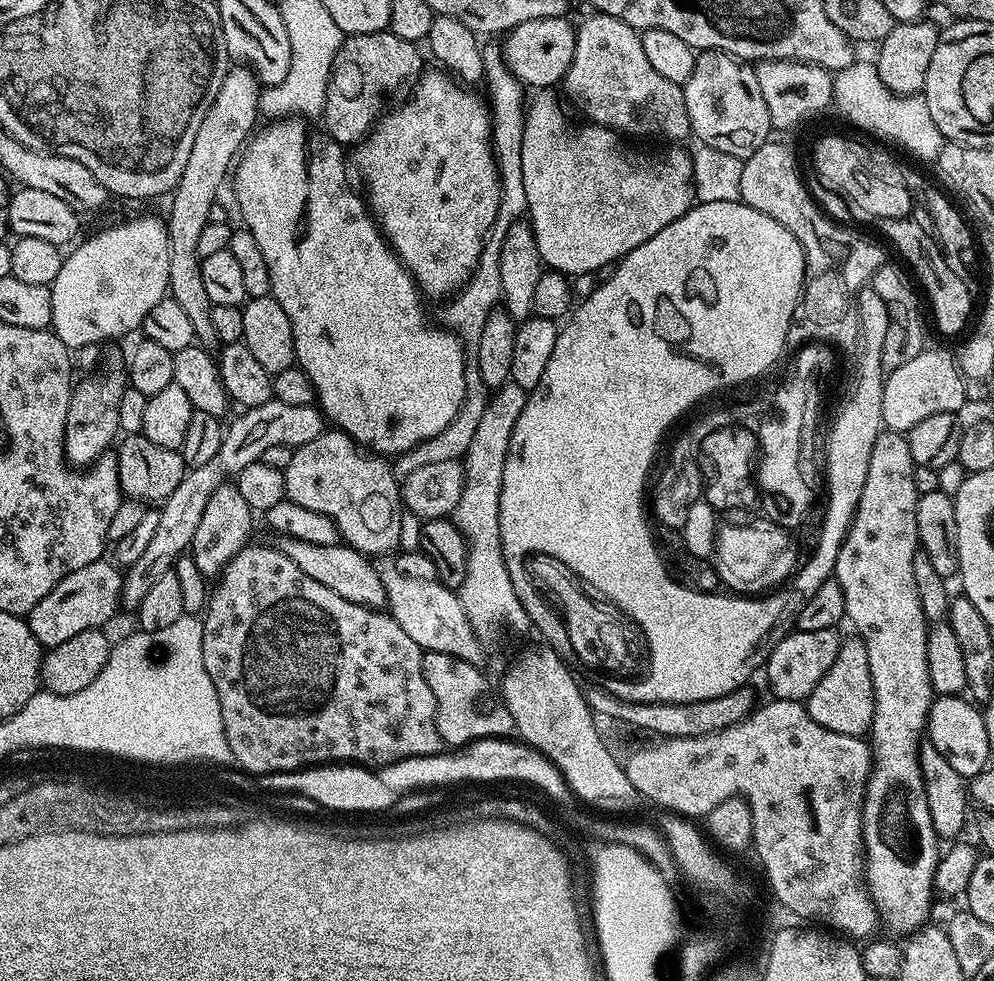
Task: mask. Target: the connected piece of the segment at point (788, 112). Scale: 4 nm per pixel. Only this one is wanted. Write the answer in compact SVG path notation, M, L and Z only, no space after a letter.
M762 60L755 65L758 86L762 89L762 98L766 98L766 110L772 119L773 129L796 128L803 120L816 116L827 104L833 103L832 82L833 73L827 68L819 68L813 64L803 64L797 60Z

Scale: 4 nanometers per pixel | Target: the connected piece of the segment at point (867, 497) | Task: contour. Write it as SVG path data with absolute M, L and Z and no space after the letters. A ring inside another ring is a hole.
M881 431L870 454L870 470L866 470L866 486L862 486L858 510L838 550L834 573L834 579L842 586L842 594L846 598L844 615L847 623L856 627L853 628L855 635L866 646L866 658L870 658L870 678L874 682L874 718L870 729L872 773L868 776L862 810L864 882L880 913L880 924L892 932L903 934L911 934L929 923L935 870L942 855L942 840L934 830L930 806L926 806L926 790L920 769L920 745L928 727L928 711L934 693L926 662L930 625L922 614L918 585L914 583L914 554L920 542L916 525L916 503L920 493L914 486L915 469L907 435Z

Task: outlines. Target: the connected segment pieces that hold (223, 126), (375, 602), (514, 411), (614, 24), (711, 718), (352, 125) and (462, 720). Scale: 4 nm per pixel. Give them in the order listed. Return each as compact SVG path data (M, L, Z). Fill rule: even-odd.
M229 67L226 78L222 78L222 90L218 90L218 98L214 98L210 110L206 110L206 118L202 118L202 126L198 126L198 138L194 138L186 170L182 170L182 178L178 178L170 193L172 205L168 208L168 216L166 215L170 242L168 292L171 299L176 300L178 306L182 306L182 311L189 316L194 325L196 340L209 350L215 349L218 341L214 334L214 321L210 318L213 304L210 302L210 294L206 294L206 285L202 282L198 238L202 238L202 230L206 230L210 223L210 210L217 203L219 196L216 195L219 194L224 179L227 176L229 179L230 169L238 153L257 127L261 91L262 85L251 68Z
M281 536L275 541L274 547L282 554L286 554L286 558L290 558L294 566L302 570L302 574L314 578L314 582L322 582L322 586L334 590L334 594L346 598L346 602L354 602L358 606L377 610L387 605L386 586L382 586L377 565L348 544L337 542L330 546L317 546L314 542L302 542L298 538Z
M506 383L491 393L486 410L470 441L470 450L466 450L463 458L464 489L462 498L458 498L458 506L454 513L456 528L468 543L468 562L466 578L460 584L458 595L462 602L462 610L466 610L466 618L470 618L470 626L476 636L485 642L496 640L508 627L512 632L529 631L528 615L522 610L522 602L518 602L518 594L514 594L514 582L510 582L510 570L506 570L506 558L502 554L502 530L498 530L498 498L502 498L502 470L506 470L506 450L510 450L510 434L514 434L514 422L518 422L518 414L528 401L528 392L522 386Z
M604 12L591 15L576 24L574 62L570 62L570 70L566 70L562 81L562 89L568 95L567 103L572 103L584 115L585 121L611 128L613 132L625 137L657 136L660 140L672 140L668 142L684 142L680 140L689 139L692 136L692 127L690 114L686 114L683 87L670 82L670 78L662 78L662 74L658 74L654 66L650 66L642 50L640 32Z
M607 687L583 689L584 700L597 717L605 716L608 720L617 720L620 724L629 724L640 732L649 732L649 737L673 740L674 738L698 738L702 734L714 734L742 722L757 707L758 699L751 692L751 687L736 688L730 694L718 698L706 698L698 702L675 704L674 702L646 702L635 704L619 700Z
M390 30L345 36L330 70L322 113L323 131L342 146L359 144L384 115L389 107L388 99L407 80L415 81L421 75L425 65L416 48L419 47L413 41L398 38Z
M424 652L424 673L430 690L434 693L436 703L436 721L438 722L438 734L448 746L467 746L473 740L484 740L487 736L508 738L513 735L516 723L510 714L510 710L503 702L491 704L488 701L488 684L484 681L481 669L470 662L462 662L462 658L454 658L450 654L441 652Z

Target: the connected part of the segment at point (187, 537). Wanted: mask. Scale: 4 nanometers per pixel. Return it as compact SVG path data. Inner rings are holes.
M276 399L266 402L262 406L241 411L241 416L231 425L225 427L222 447L218 454L206 462L206 466L188 468L182 482L174 486L174 490L159 505L160 521L150 546L142 553L142 558L126 568L123 573L124 585L120 591L121 605L126 609L139 609L142 598L153 588L154 582L162 578L162 574L173 571L177 560L185 555L192 547L194 530L198 530L198 522L202 522L202 514L206 511L206 502L210 502L210 494L224 484L229 483L246 466L254 461L267 457L271 448L288 448L295 450L306 442L314 442L326 430L326 421L319 407L307 404L306 406L286 406L286 402Z

